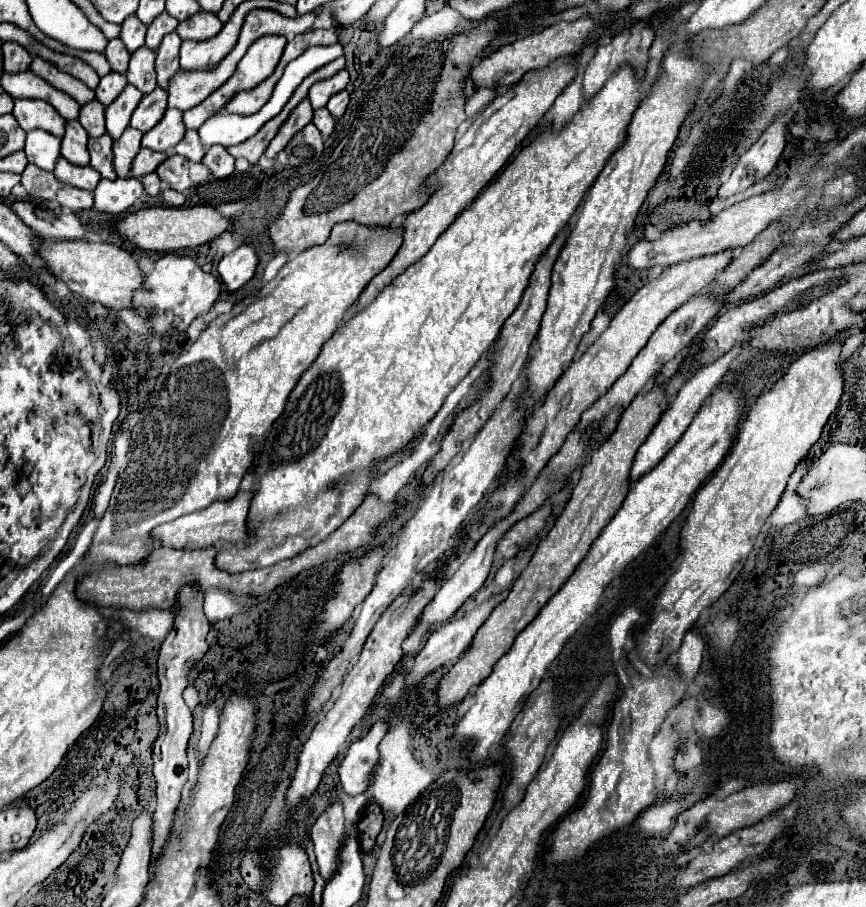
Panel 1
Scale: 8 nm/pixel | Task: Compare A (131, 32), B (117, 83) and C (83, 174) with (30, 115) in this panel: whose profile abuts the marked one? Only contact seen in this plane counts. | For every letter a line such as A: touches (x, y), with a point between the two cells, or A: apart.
A: apart
B: apart
C: apart

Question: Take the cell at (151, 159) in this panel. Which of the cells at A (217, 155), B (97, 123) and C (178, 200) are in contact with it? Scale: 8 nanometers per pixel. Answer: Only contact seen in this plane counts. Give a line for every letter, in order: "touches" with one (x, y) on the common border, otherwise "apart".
A: apart
B: apart
C: apart

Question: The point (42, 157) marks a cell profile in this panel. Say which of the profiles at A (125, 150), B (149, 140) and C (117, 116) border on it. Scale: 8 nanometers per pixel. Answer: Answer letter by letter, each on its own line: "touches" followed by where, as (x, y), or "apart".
A: apart
B: apart
C: apart

